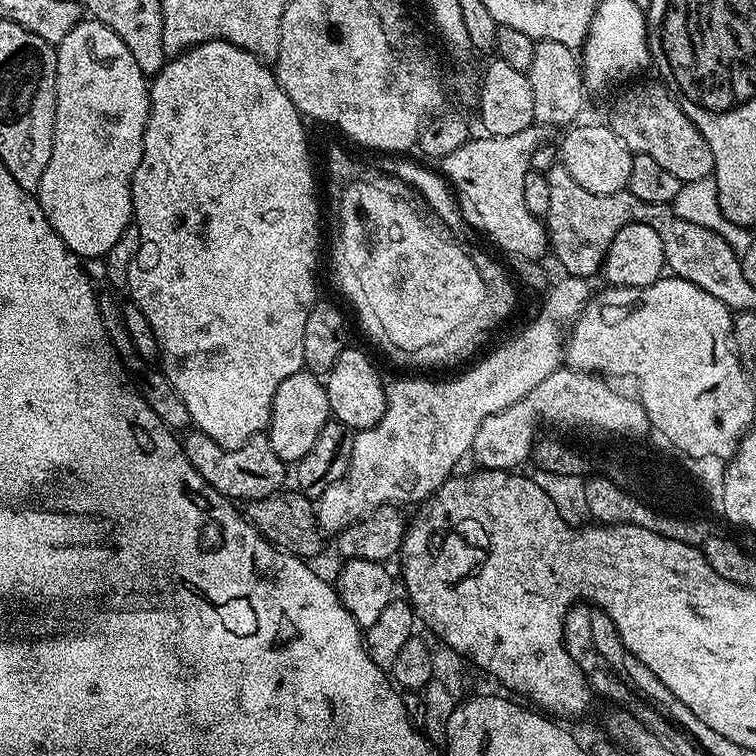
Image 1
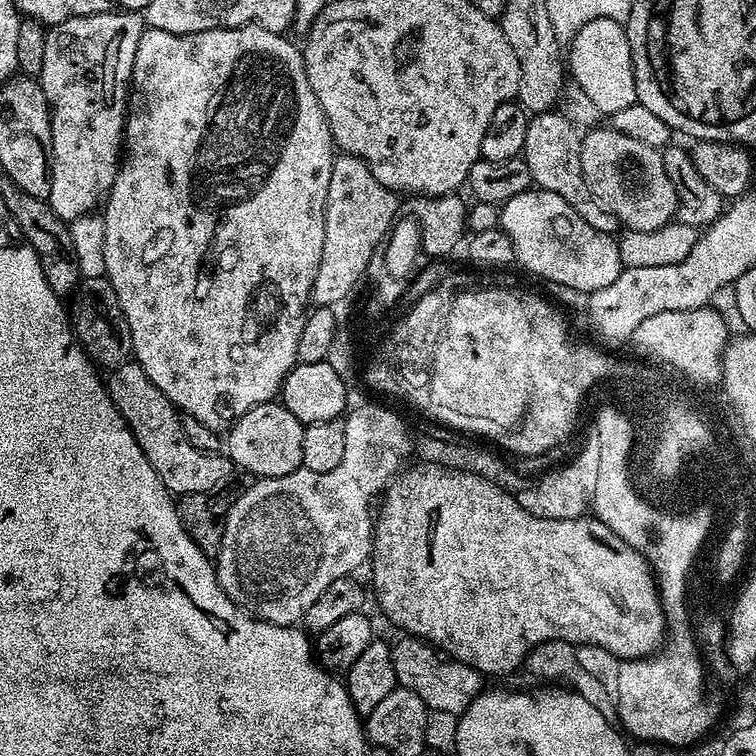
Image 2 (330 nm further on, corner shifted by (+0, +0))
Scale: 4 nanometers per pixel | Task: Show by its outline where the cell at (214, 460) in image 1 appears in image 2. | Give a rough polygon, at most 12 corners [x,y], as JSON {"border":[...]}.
{"border":[[135,362],[106,376],[146,462],[177,497],[215,492],[234,472],[199,452],[180,412]]}

